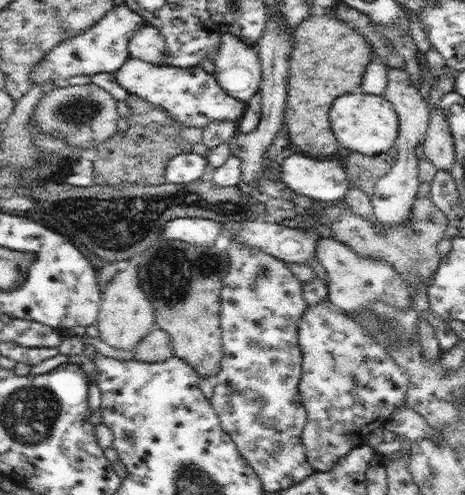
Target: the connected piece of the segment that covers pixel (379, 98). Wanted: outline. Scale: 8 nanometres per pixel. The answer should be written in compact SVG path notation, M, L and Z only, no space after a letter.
M342 95L333 102L329 111L331 128L336 136L338 145L366 156L376 156L388 152L395 145L398 137L398 115L390 101L382 95Z

